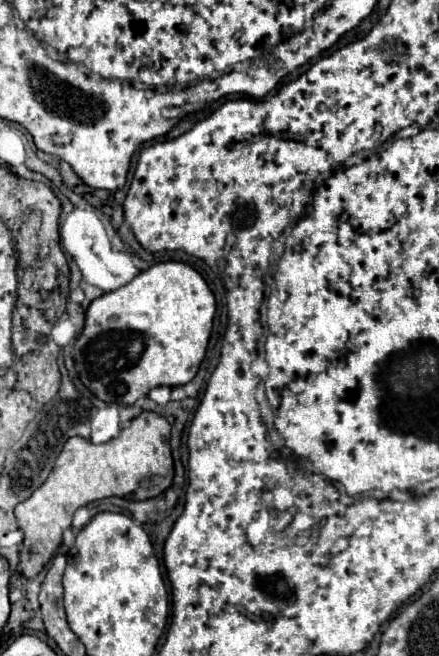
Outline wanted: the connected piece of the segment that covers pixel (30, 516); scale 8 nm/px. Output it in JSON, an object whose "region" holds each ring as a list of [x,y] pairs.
{"region":[[[141,412],[119,432],[117,438],[111,438],[105,444],[93,444],[91,440],[79,436],[69,438],[45,484],[15,508],[15,518],[25,534],[19,562],[21,574],[25,578],[37,576],[55,556],[63,542],[63,532],[71,526],[73,514],[79,506],[109,496],[147,500],[163,494],[173,482],[169,438],[171,424],[157,412]]]}

